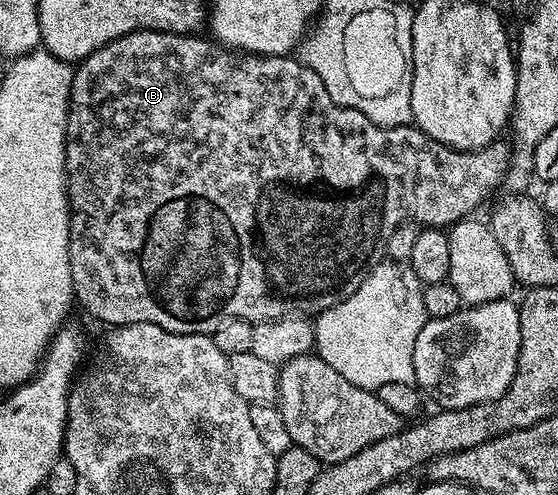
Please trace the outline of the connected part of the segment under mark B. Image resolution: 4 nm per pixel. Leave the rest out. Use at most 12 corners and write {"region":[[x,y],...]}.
{"region":[[136,29],[75,66],[75,300],[318,315],[513,146]]}

